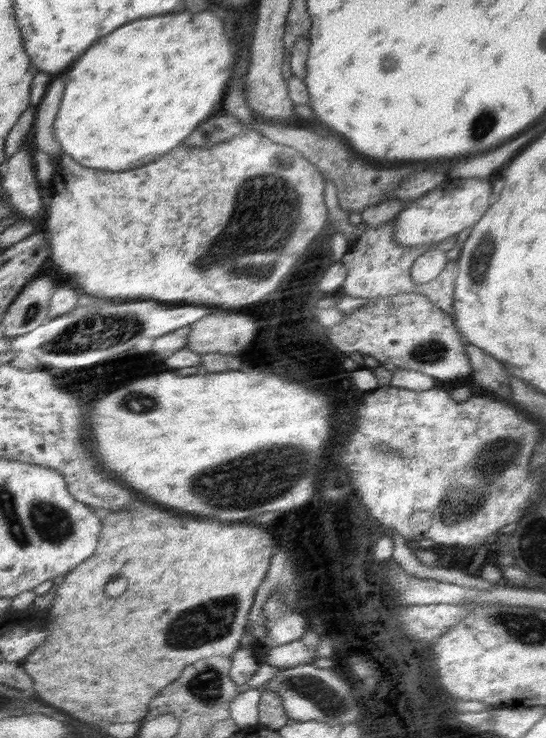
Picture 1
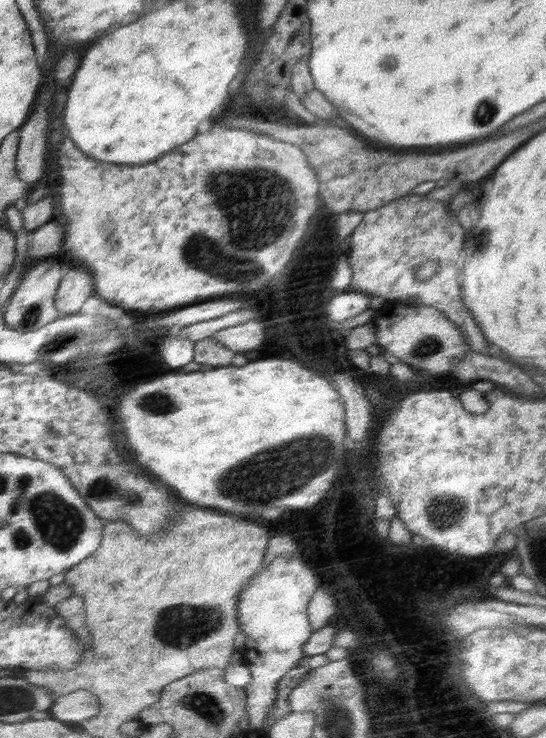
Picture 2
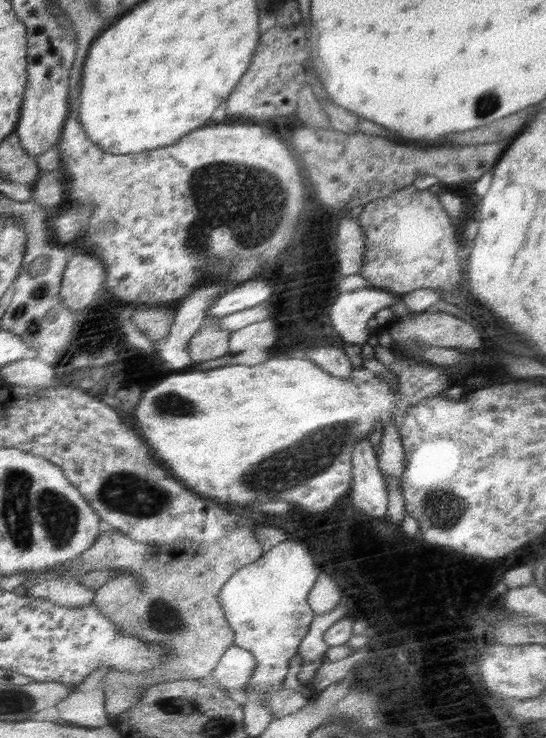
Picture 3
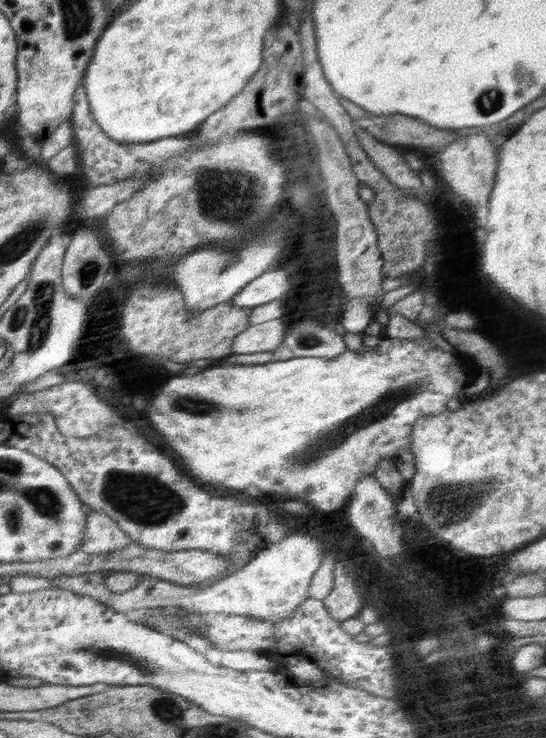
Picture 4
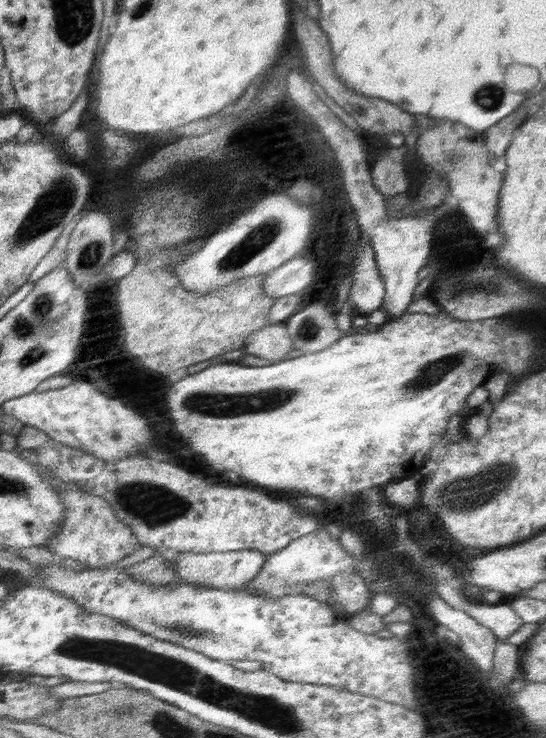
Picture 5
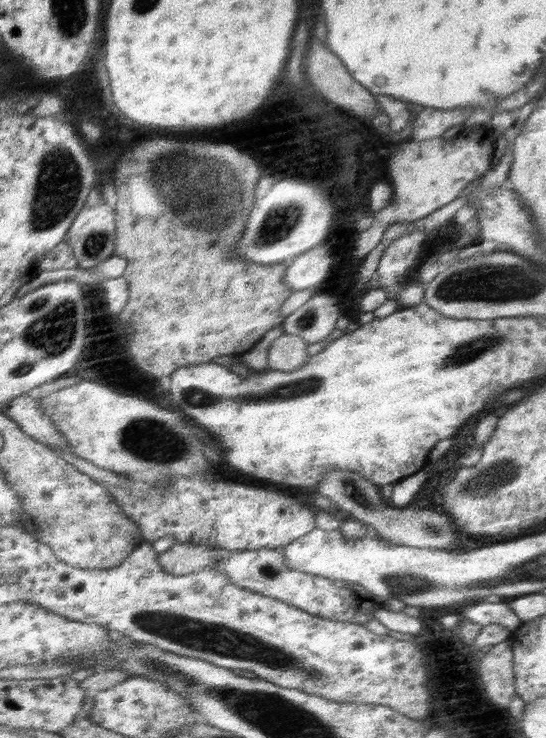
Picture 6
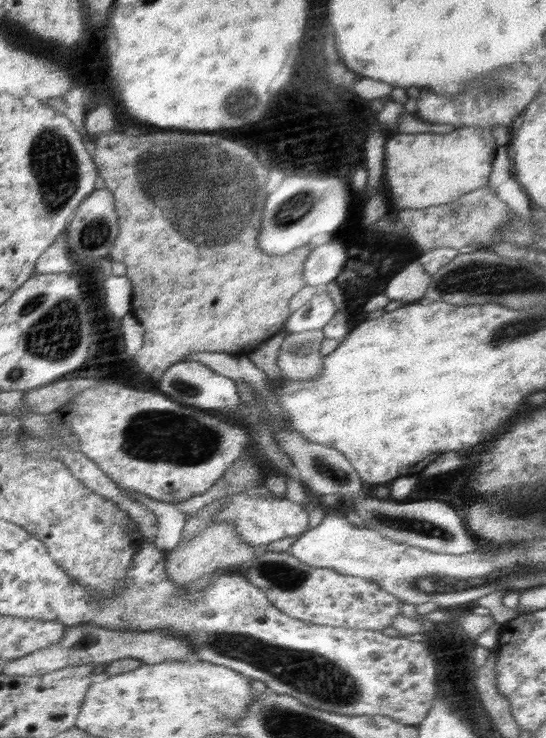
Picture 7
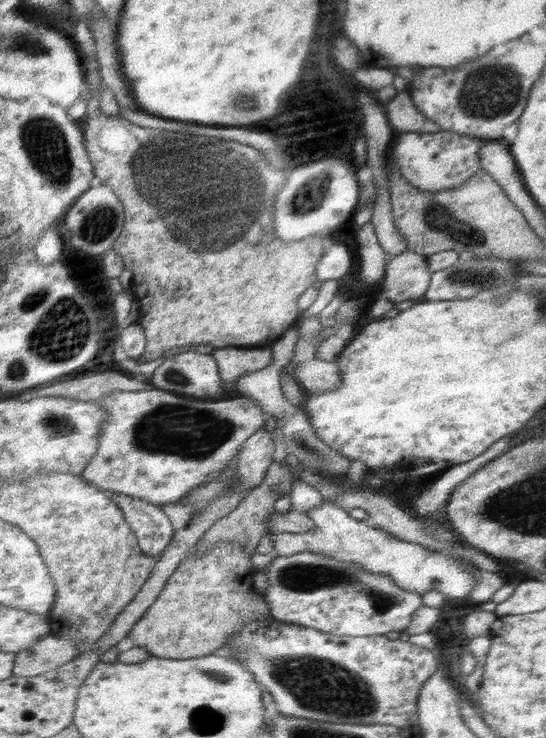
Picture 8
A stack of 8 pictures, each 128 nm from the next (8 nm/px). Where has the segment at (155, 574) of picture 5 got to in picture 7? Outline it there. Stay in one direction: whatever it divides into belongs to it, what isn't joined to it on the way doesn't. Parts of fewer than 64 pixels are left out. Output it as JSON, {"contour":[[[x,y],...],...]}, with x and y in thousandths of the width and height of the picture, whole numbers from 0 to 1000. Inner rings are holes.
{"contour":[[[396,706],[375,715],[359,729],[344,734],[330,733],[322,743],[310,749],[302,749],[302,774],[315,789],[339,793],[342,789],[392,771],[410,770],[410,767],[436,768],[443,763],[462,760],[465,755],[473,753],[473,749],[474,747],[460,737],[441,734],[425,709]]]}

